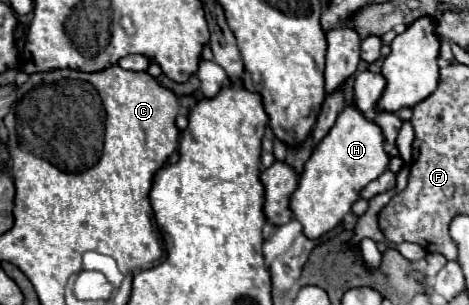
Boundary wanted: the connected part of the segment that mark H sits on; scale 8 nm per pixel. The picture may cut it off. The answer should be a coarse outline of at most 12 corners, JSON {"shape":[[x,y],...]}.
{"shape":[[355,103],[291,195],[309,239],[341,223],[387,171],[381,127]]}

